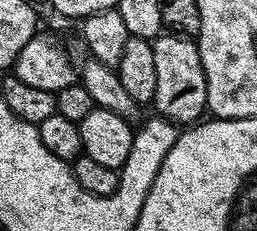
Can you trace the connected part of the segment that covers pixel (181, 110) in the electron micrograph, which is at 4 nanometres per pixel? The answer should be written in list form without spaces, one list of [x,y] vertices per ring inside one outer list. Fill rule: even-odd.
[[[165,32],[152,41],[152,46],[158,78],[158,91],[154,91],[152,100],[155,112],[180,127],[199,122],[205,116],[208,100],[206,75],[202,71],[202,59],[195,40],[179,33]]]

